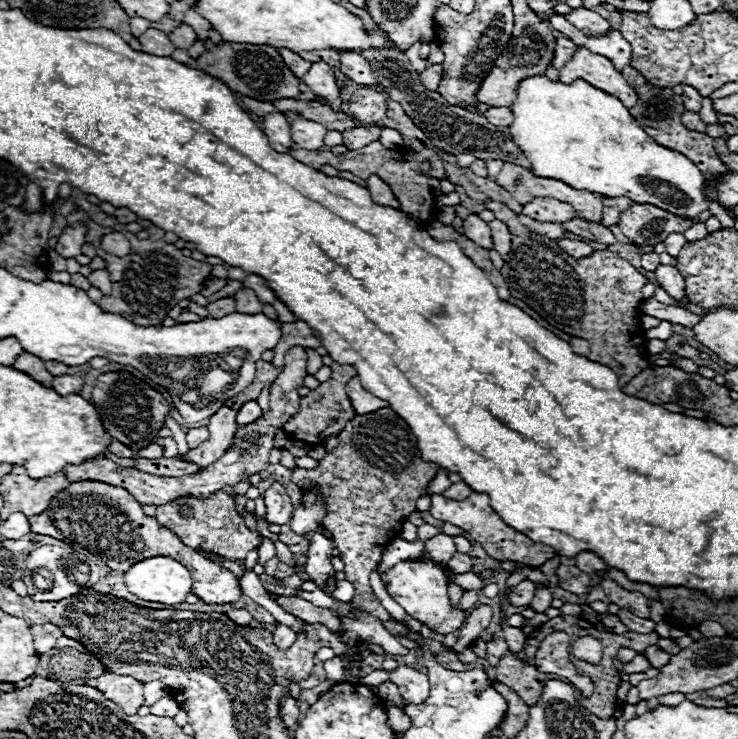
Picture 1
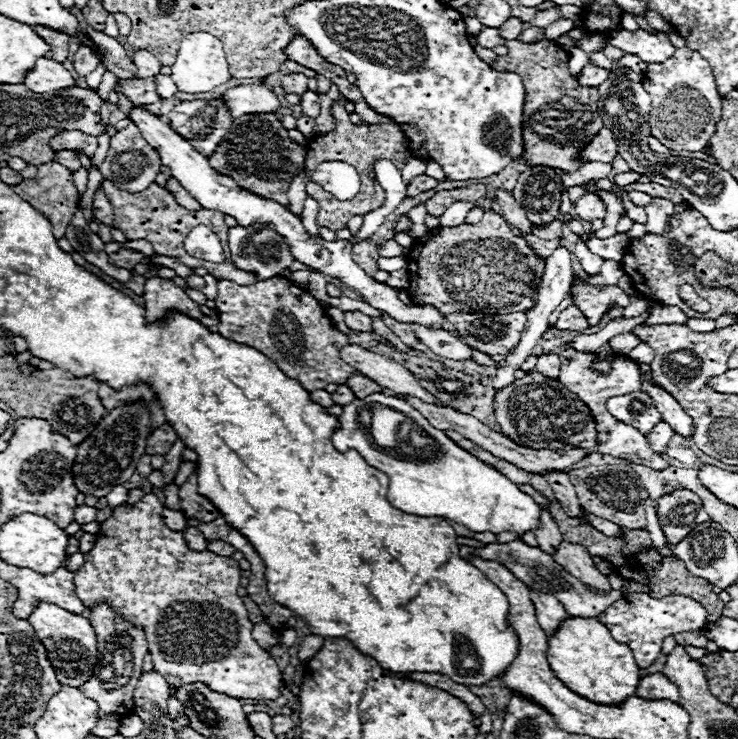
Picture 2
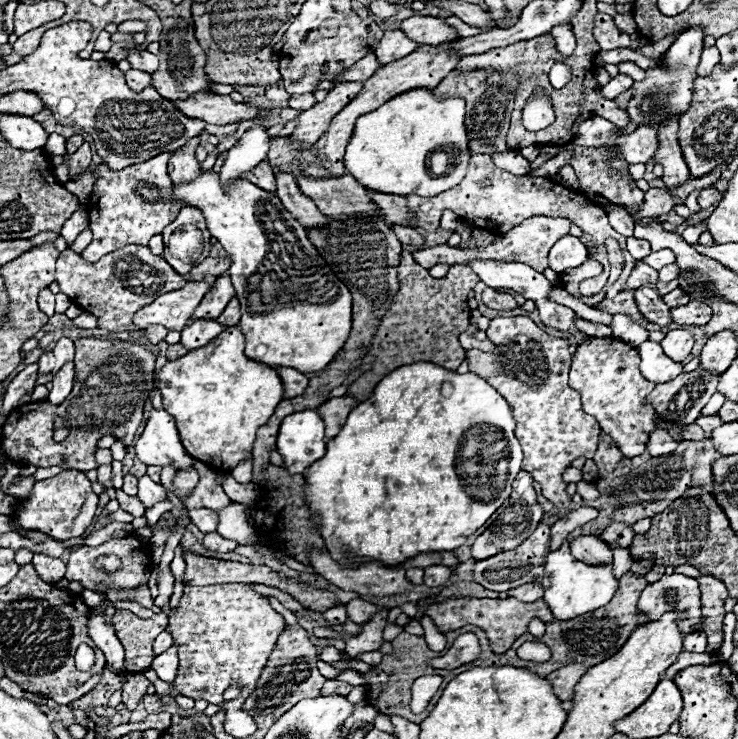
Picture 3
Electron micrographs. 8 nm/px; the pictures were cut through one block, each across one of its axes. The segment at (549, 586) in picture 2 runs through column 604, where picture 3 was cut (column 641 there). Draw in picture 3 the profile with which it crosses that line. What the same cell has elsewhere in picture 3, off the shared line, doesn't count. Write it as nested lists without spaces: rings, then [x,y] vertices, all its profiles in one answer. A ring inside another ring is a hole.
[[[670,574],[662,576],[658,582],[644,588],[638,608],[648,612],[652,620],[658,620],[666,612],[688,612],[688,620],[682,620],[680,628],[684,634],[696,632],[702,616],[700,608],[700,590],[696,578],[684,574]],[[652,600],[660,600],[652,604]]]

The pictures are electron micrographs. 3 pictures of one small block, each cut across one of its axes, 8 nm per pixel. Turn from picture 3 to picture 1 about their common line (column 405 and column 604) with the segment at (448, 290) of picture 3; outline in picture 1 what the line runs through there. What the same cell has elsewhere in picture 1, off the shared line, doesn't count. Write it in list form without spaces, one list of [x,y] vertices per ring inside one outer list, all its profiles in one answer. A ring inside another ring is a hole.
[[[488,200],[484,202],[486,210],[492,210],[498,220],[502,220],[512,234],[512,252],[504,256],[502,276],[510,294],[538,312],[546,322],[570,336],[582,336],[590,340],[588,360],[610,366],[620,380],[620,386],[626,386],[632,376],[650,366],[644,328],[640,326],[638,338],[638,304],[642,302],[642,286],[646,276],[640,274],[626,260],[614,256],[608,250],[594,250],[588,258],[568,256],[556,240],[548,240],[530,232],[518,222],[506,204]]]

